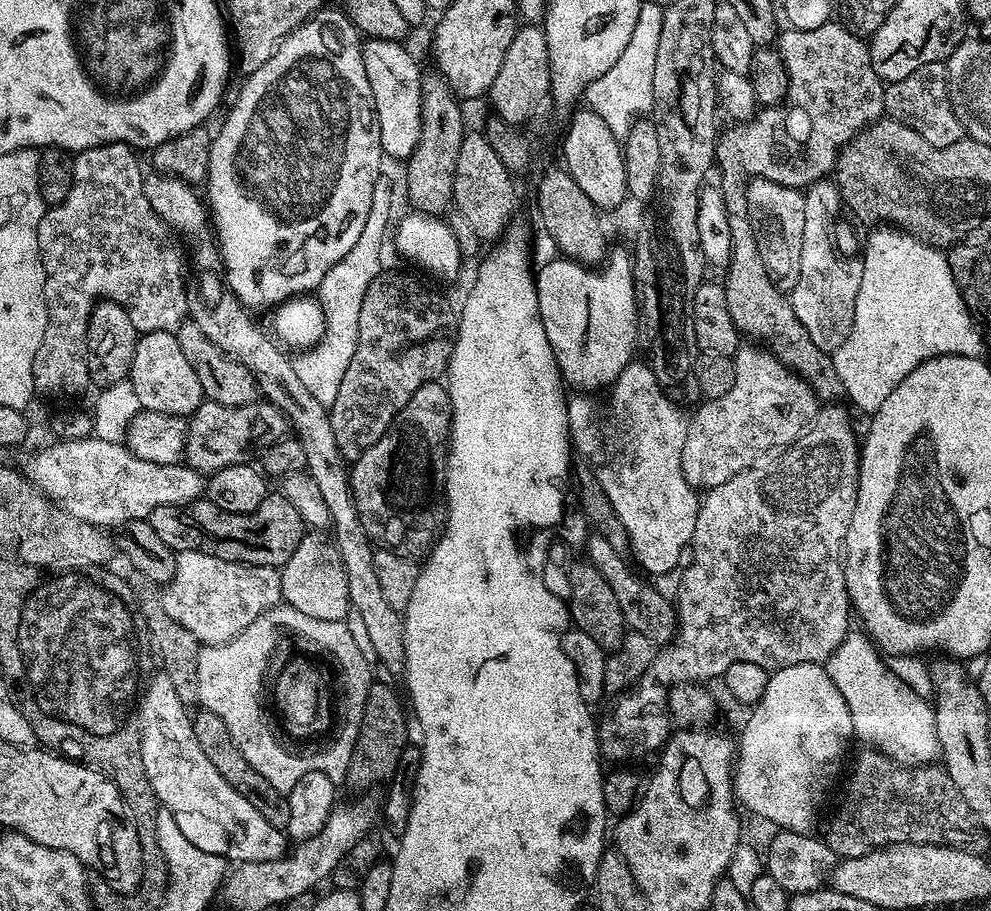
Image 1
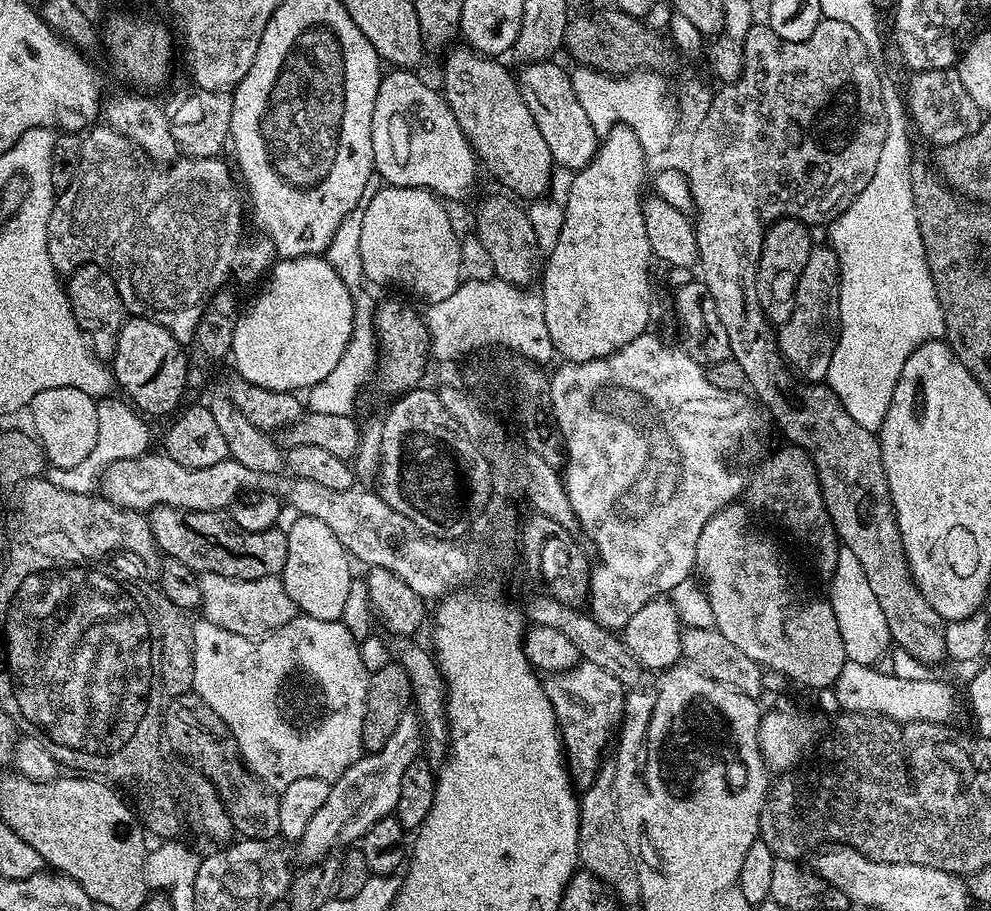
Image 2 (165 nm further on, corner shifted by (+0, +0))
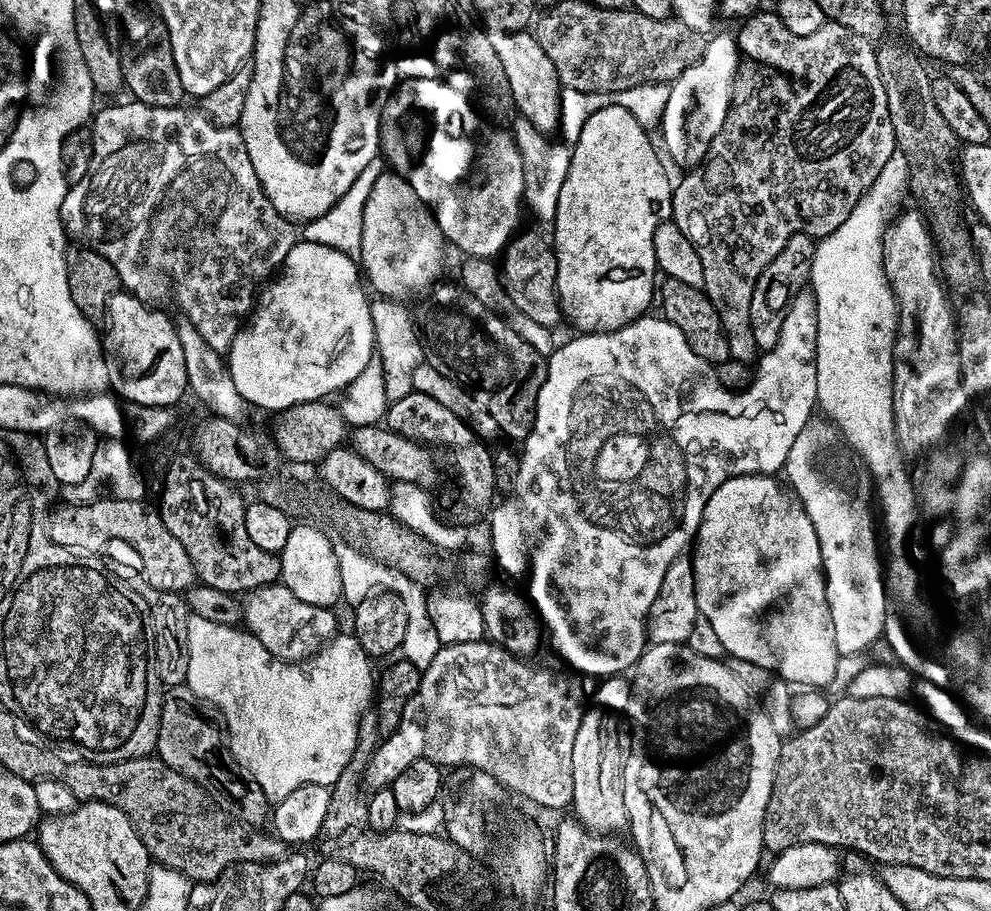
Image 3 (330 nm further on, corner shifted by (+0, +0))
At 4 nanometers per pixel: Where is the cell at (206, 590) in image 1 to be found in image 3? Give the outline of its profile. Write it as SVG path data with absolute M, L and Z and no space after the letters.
M281 582L252 589L242 603L247 631L256 636L274 658L287 660L290 664L299 664L319 652L322 647L320 635L331 638L338 632L338 628L328 624L329 613L323 607L302 602Z

